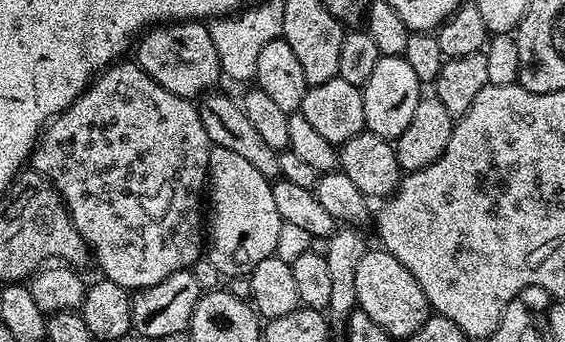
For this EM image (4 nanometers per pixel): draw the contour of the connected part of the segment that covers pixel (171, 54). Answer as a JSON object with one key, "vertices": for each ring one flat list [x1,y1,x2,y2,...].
{"vertices":[[173,21,149,27,139,36,134,47,135,62,162,89,170,89,183,99,195,100,211,92,222,79,218,52,211,41,209,28,200,21]]}

